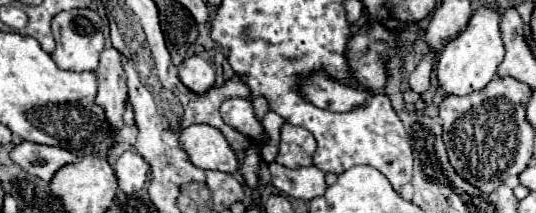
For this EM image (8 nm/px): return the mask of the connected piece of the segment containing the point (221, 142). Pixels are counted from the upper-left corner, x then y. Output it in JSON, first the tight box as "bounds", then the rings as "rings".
{"bounds":[179,125,239,171],"rings":[[[189,125],[179,133],[179,145],[199,169],[237,171],[239,163],[223,133],[209,125]]]}

